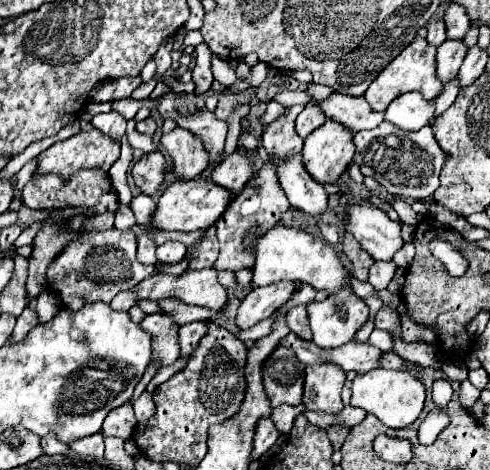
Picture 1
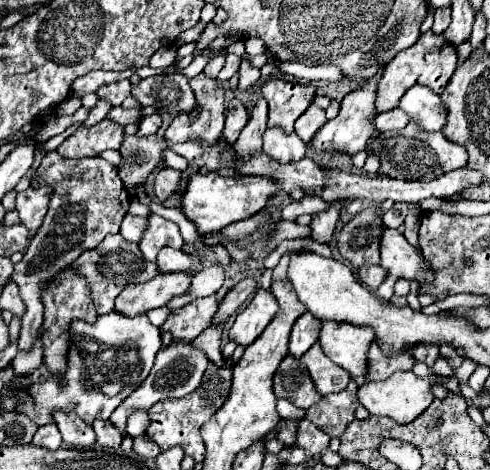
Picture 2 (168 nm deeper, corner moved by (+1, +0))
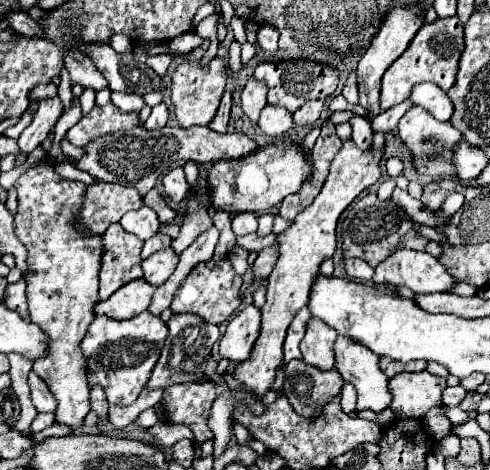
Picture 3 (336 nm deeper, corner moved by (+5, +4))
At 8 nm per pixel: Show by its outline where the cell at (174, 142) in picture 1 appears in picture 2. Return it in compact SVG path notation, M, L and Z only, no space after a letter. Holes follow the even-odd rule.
M203 72L189 80L189 86L201 104L201 114L197 120L191 120L189 114L179 114L165 132L169 144L179 144L185 140L201 140L201 144L215 144L223 132L225 122L225 90L219 80L209 80Z

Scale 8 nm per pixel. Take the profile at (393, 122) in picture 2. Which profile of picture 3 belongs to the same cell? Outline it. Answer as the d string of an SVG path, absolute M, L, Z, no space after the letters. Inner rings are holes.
M413 106L399 122L399 136L411 154L411 164L415 172L429 176L431 180L445 176L457 178L457 168L453 166L453 148L463 142L463 136L457 128L453 128L451 122L433 120L433 116L425 112L425 108Z

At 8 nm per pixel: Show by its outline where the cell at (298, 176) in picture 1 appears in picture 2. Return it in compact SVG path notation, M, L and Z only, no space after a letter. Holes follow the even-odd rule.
M267 128L263 134L263 152L279 164L289 164L303 160L307 146L297 134L285 134L281 128Z

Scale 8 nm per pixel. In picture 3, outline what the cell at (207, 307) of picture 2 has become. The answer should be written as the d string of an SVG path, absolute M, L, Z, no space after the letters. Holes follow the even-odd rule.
M223 256L219 262L215 262L215 260L199 262L189 272L189 276L183 280L183 284L177 288L171 310L173 310L173 314L195 312L195 314L201 314L211 324L221 324L239 308L239 304L243 300L241 284L243 284L243 278L235 274L229 256Z

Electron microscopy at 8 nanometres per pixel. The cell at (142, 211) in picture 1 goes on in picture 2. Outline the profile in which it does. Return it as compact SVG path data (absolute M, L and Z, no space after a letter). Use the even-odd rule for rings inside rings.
M149 214L147 224L149 224L149 228L145 228L145 236L141 236L141 240L139 240L139 248L147 260L155 262L157 252L163 246L173 246L173 248L183 246L183 238L181 238L179 226L175 222L165 220L157 214Z

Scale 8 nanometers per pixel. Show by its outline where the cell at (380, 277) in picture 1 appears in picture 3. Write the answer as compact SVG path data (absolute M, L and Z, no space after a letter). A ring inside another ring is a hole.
M345 258L345 272L353 280L369 282L373 278L373 268L361 258Z

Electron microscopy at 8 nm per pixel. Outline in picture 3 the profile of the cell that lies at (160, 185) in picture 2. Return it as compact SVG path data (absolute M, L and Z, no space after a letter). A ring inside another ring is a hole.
M175 168L171 170L165 178L163 178L163 186L165 186L165 194L173 200L173 202L181 202L187 192L189 192L189 184L185 180L185 172L183 168Z

